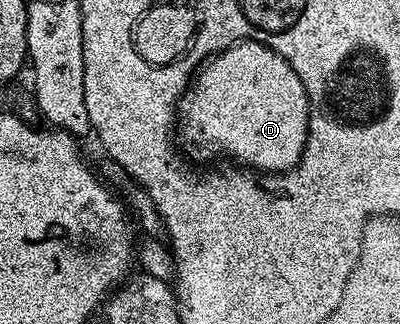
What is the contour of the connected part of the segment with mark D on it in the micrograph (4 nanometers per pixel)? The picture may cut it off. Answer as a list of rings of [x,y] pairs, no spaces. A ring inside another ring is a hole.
[[[236,42],[203,63],[183,96],[179,120],[188,148],[201,156],[223,153],[262,173],[286,173],[299,163],[307,143],[310,101],[301,76],[273,48],[263,42]]]

